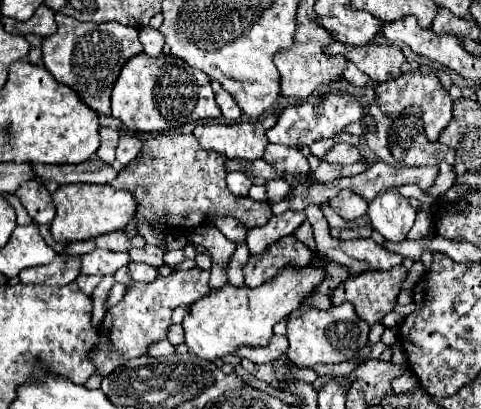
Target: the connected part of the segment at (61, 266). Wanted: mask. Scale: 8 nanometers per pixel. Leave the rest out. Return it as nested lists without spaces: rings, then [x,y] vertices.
[[[58,254],[50,264],[26,268],[20,272],[20,282],[24,284],[52,284],[52,286],[64,286],[74,282],[74,278],[80,274],[80,256],[66,256]]]

